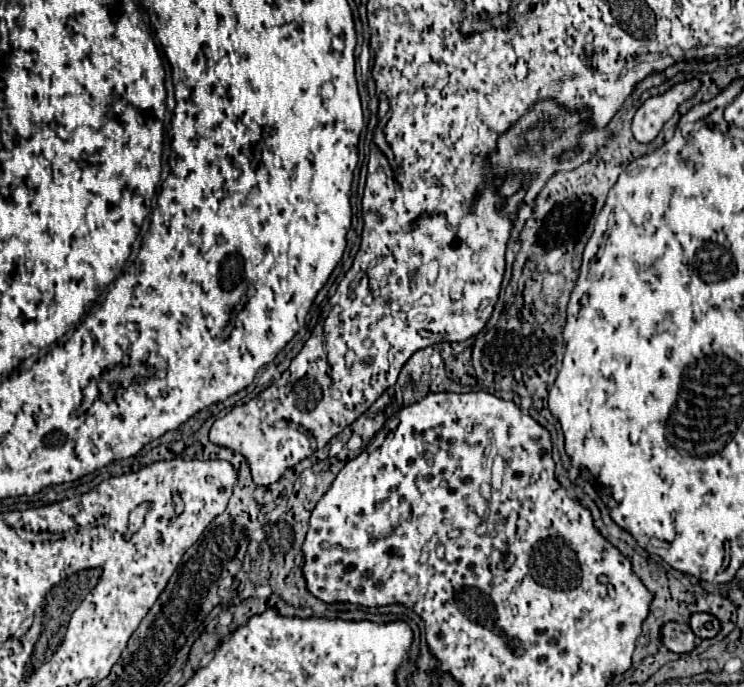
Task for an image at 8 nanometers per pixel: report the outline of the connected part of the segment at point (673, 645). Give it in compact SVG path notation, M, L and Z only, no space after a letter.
M667 623L661 629L663 645L673 653L691 653L697 647L697 637L687 623Z

